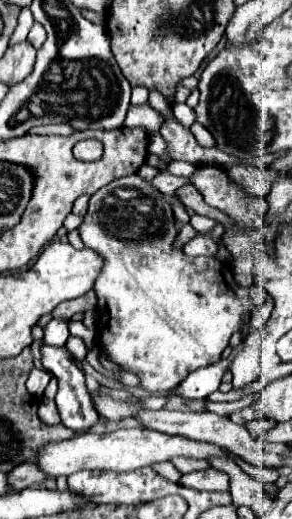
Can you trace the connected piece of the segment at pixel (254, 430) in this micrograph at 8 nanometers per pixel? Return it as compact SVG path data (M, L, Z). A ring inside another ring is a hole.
M252 420L252 422L246 422L244 428L252 434L252 438L260 438L260 434L276 428L276 422L272 422L272 420Z

